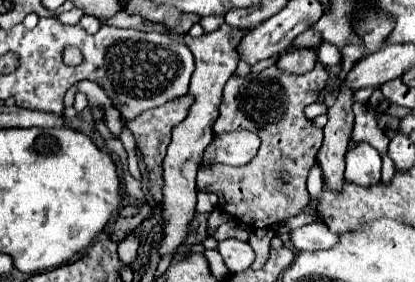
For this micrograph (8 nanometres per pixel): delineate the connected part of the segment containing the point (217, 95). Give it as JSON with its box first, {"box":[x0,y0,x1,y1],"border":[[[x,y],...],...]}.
{"box":[151,23,245,255],"border":[[[223,23],[217,31],[203,33],[195,41],[183,41],[189,51],[195,57],[195,71],[191,77],[189,93],[195,97],[195,103],[191,105],[189,117],[173,129],[173,139],[167,149],[165,165],[163,165],[163,177],[165,177],[165,201],[161,209],[161,221],[157,227],[153,227],[151,235],[155,235],[161,227],[165,229],[165,239],[159,247],[161,255],[173,253],[189,233],[189,221],[195,215],[195,203],[197,203],[197,187],[195,187],[195,175],[197,175],[197,161],[201,159],[201,153],[213,139],[213,123],[219,115],[219,103],[223,95],[223,87],[227,79],[235,73],[239,63],[237,47],[241,39],[245,37],[245,29],[233,29],[227,23]]]}

